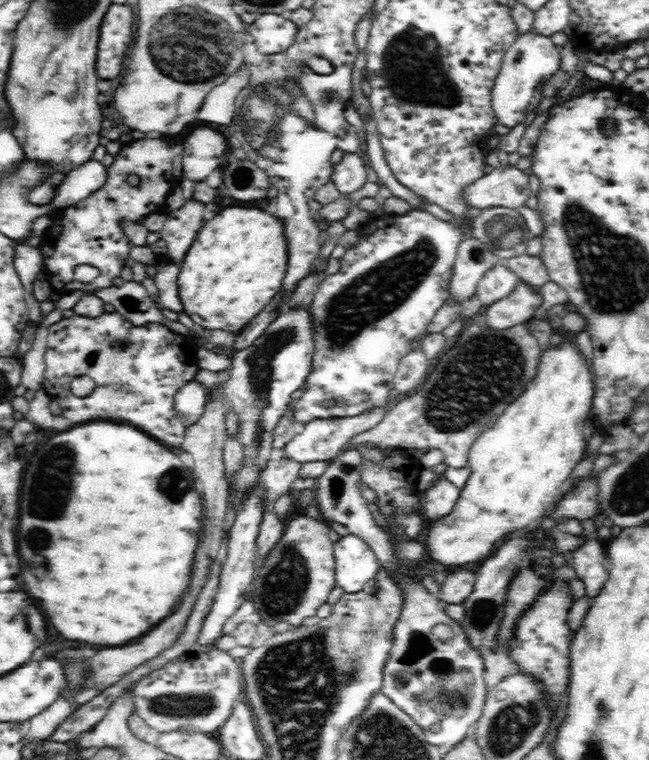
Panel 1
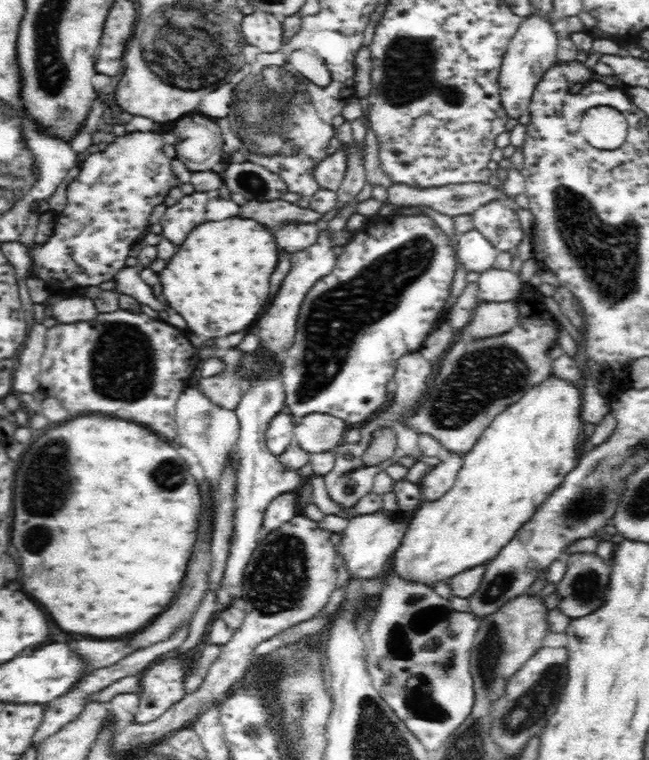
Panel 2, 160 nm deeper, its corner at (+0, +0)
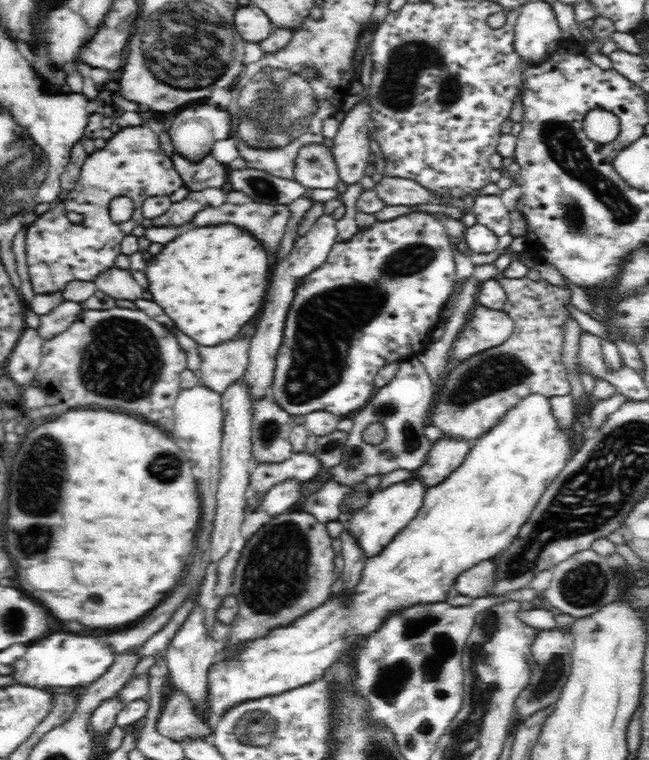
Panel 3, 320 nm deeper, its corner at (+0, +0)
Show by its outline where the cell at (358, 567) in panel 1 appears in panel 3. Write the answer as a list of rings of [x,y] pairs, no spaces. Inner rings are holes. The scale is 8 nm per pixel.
[[[415,476],[397,482],[384,490],[376,490],[367,499],[367,505],[351,513],[346,532],[354,540],[367,560],[377,558],[408,527],[423,506],[426,488]]]

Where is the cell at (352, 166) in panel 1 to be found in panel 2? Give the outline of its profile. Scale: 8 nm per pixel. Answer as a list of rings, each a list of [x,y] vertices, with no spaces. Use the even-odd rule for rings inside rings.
[[[338,148],[335,154],[328,155],[318,162],[318,166],[314,168],[314,177],[320,188],[337,191],[344,182],[348,160],[349,152],[345,148]]]

